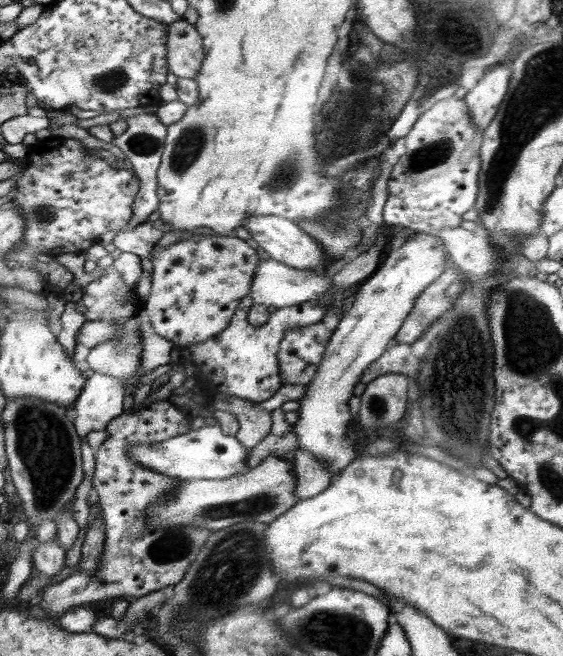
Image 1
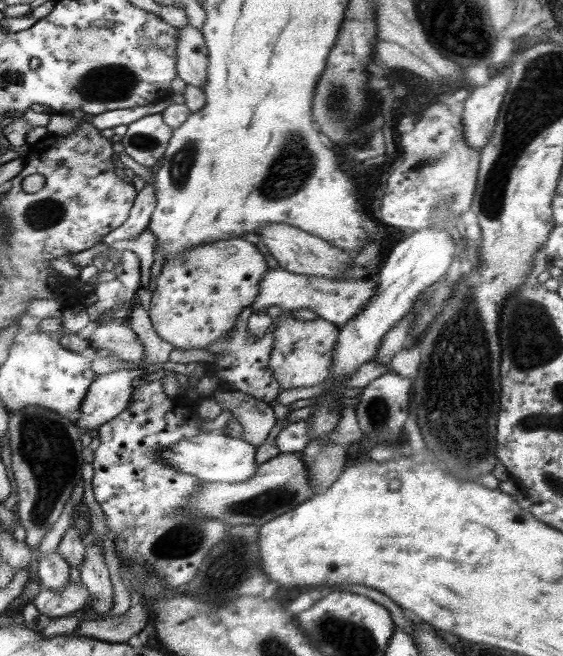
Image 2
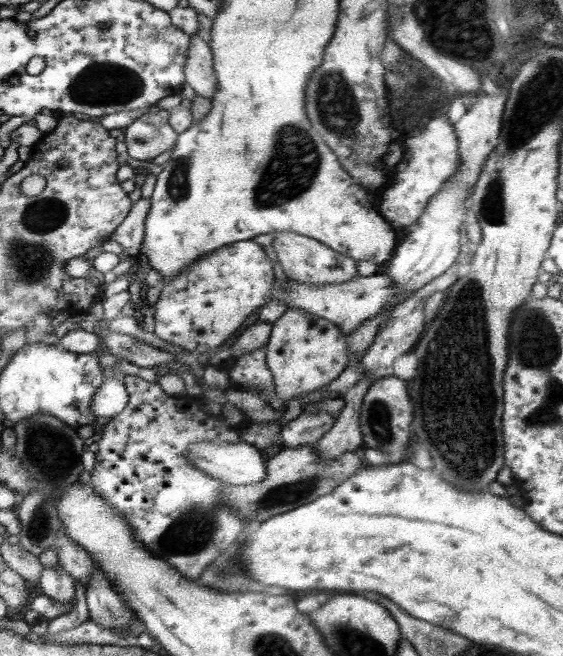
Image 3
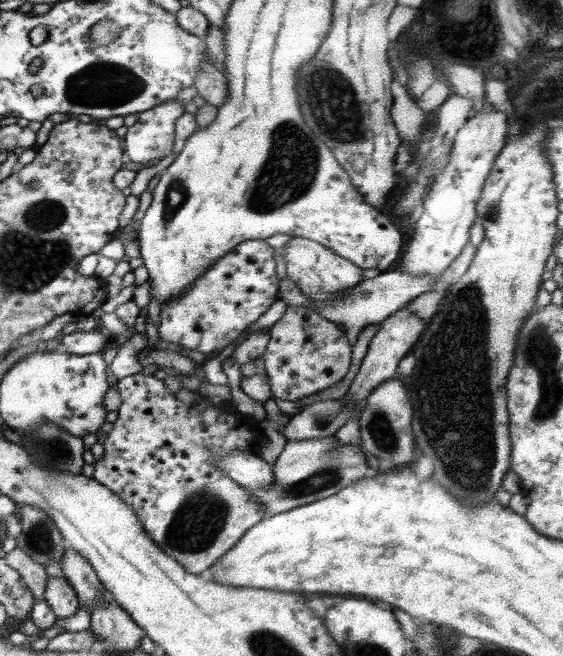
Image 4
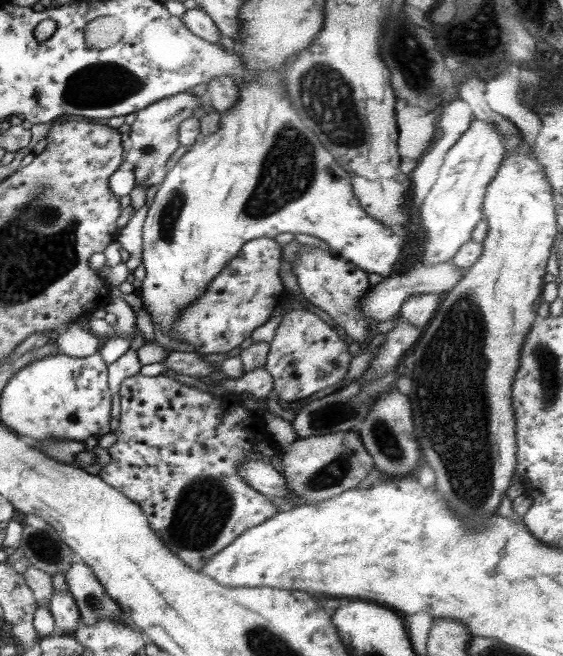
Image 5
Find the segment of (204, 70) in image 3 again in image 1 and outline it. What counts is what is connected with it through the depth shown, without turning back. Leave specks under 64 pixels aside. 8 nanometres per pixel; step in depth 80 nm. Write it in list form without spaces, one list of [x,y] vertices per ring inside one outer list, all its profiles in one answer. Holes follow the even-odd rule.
[[[185,19],[174,20],[168,25],[168,37],[166,37],[166,60],[168,70],[176,77],[196,79],[204,50],[200,34],[195,26],[188,24]]]

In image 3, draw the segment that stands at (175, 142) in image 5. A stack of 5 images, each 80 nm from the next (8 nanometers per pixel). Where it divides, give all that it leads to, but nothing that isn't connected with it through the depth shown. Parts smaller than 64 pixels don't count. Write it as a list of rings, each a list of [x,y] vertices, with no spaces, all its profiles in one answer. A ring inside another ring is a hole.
[[[153,109],[125,128],[123,142],[132,159],[158,161],[170,152],[179,134],[169,125],[169,116],[167,110]]]

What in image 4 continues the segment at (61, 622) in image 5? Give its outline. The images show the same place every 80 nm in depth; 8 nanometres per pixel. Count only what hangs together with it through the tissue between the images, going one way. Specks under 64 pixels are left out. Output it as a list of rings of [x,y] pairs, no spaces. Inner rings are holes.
[[[48,576],[43,598],[55,618],[70,618],[79,609],[79,598],[72,588],[72,585],[66,581],[66,578],[52,578]]]

